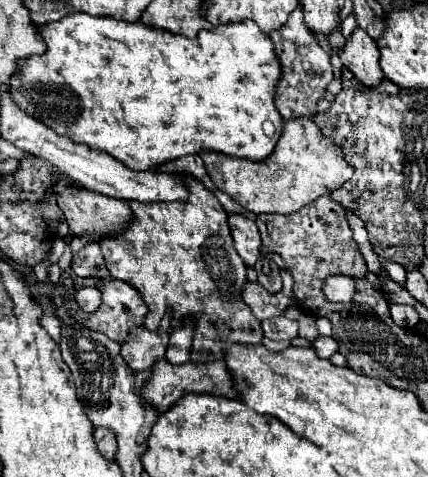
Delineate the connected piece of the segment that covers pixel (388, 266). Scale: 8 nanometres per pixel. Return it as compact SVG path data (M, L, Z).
M382 258L380 259L380 262L389 273L389 276L392 278L392 280L403 286L407 275L407 271L405 271L404 267L398 263L391 262Z

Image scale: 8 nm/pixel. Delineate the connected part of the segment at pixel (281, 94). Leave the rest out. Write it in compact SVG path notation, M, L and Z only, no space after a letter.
M299 5L285 25L273 29L269 39L275 43L275 53L281 63L281 77L275 89L275 107L283 115L283 119L293 117L313 117L317 101L323 97L327 83L333 79L329 55L319 47L315 35L309 31L303 19L303 5Z

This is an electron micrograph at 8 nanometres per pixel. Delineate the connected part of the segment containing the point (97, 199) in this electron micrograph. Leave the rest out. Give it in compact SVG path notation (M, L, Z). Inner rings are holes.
M55 179L55 183L53 183L53 189L55 189L57 205L63 211L65 219L69 223L69 231L73 235L79 235L79 233L87 231L87 233L97 233L97 235L105 237L107 233L119 233L129 223L131 209L127 205L127 201L107 197L107 195L101 195L101 193L93 193L85 187L73 187L65 179Z

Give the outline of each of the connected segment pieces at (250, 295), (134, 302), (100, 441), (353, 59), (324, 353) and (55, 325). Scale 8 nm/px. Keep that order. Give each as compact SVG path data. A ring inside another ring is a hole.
M247 281L247 283L243 285L241 295L243 295L245 303L253 309L253 315L255 315L259 321L281 315L281 311L287 307L287 303L293 303L293 297L289 299L283 291L279 291L279 293L269 293L269 291L265 291L259 283L251 283L251 281Z
M107 279L97 285L103 291L101 307L91 313L83 323L107 335L109 339L121 343L125 341L129 329L143 325L147 317L147 305L143 301L143 295L125 281L119 279Z
M97 427L95 429L95 441L97 441L97 449L107 455L109 459L115 459L115 453L117 453L117 439L115 435L111 433L111 429L107 427Z
M355 29L345 39L345 45L339 49L339 57L343 67L347 67L363 85L373 87L377 81L385 79L379 67L379 49L375 39L371 39L363 29Z
M317 337L313 341L313 345L317 349L317 355L323 357L323 359L329 359L333 353L339 351L339 345L337 345L337 341L333 337Z
M49 315L49 317L45 317L43 321L43 327L47 329L47 333L59 343L59 339L61 339L61 331L59 331L59 319L55 317L55 315Z

